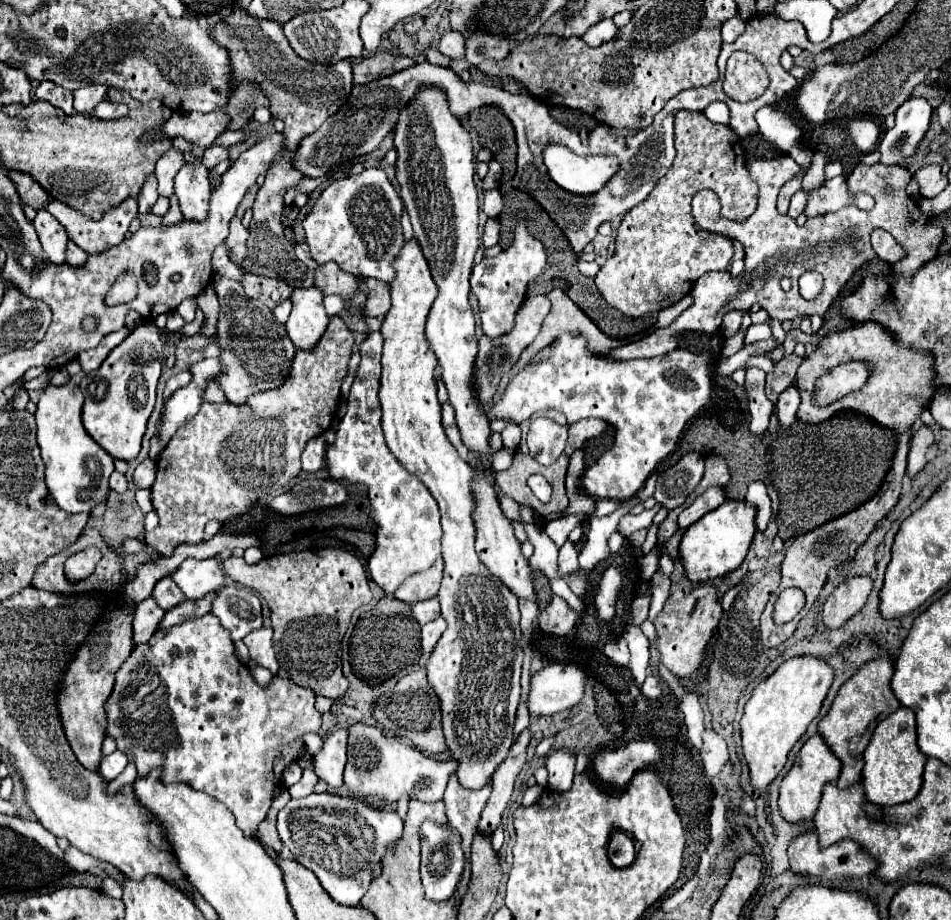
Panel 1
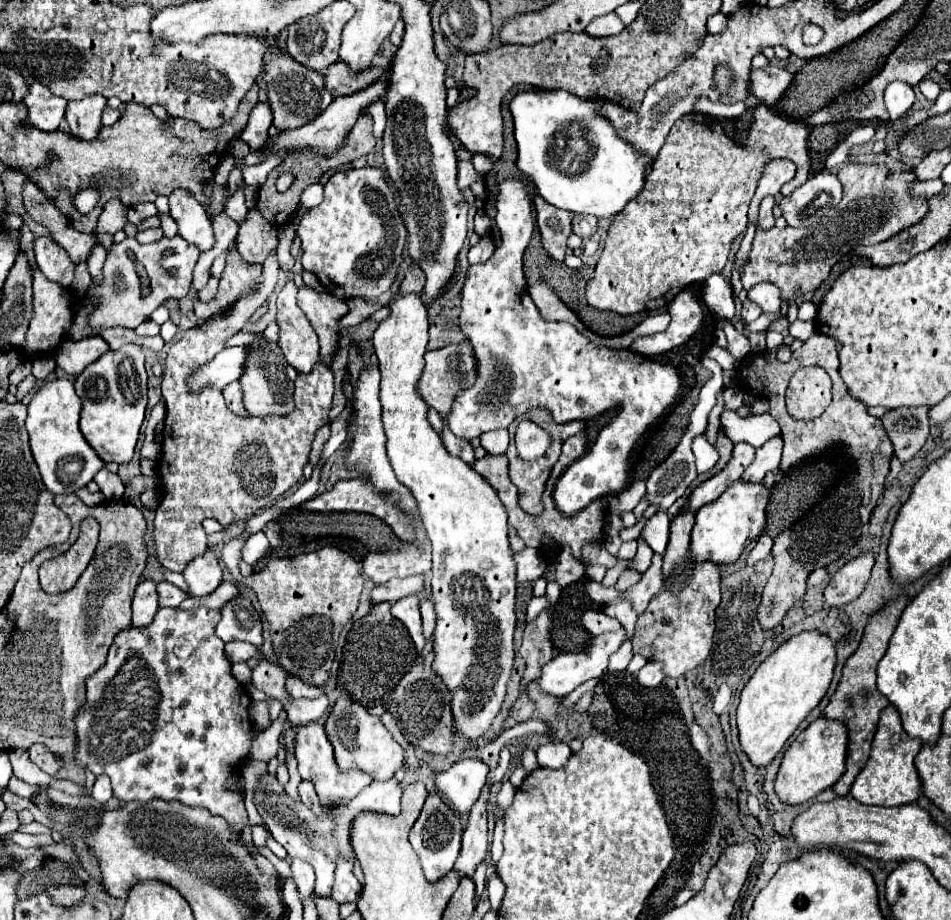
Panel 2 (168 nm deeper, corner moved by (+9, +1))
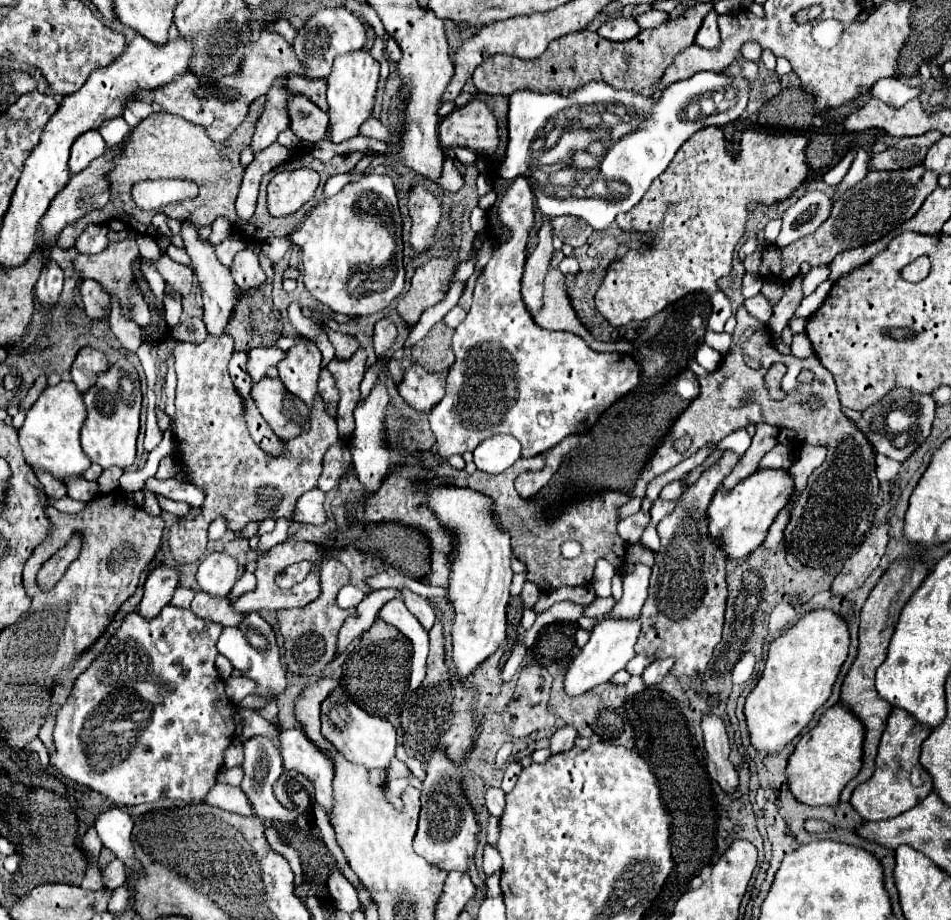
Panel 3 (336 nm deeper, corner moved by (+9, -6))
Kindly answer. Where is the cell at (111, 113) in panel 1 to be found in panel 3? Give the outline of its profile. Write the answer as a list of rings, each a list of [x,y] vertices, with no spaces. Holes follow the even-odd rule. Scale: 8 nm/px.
[[[113,117],[113,119],[107,119],[101,127],[99,127],[99,133],[101,137],[105,139],[105,143],[109,147],[115,147],[119,143],[123,143],[123,139],[127,139],[131,127],[123,121],[123,117]]]

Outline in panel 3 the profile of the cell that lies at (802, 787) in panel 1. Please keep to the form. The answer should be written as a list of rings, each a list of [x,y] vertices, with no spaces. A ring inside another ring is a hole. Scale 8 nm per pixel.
[[[841,703],[827,709],[819,723],[805,733],[795,745],[787,763],[787,785],[791,785],[793,797],[805,805],[835,805],[847,781],[851,781],[861,769],[863,755],[863,725]]]

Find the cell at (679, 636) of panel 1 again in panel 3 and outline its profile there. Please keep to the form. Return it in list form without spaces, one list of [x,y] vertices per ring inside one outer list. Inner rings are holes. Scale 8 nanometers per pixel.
[[[725,451],[725,455],[711,469],[707,469],[697,483],[689,485],[675,511],[657,525],[661,549],[655,553],[649,597],[639,617],[641,633],[635,643],[635,653],[651,657],[653,661],[673,657],[675,665],[671,675],[675,677],[703,675],[715,645],[721,641],[727,599],[727,557],[723,549],[707,537],[707,507],[723,477],[731,473],[737,461],[739,455]]]

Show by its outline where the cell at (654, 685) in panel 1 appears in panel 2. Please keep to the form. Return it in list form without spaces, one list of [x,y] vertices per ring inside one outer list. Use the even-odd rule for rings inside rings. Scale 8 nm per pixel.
[[[647,662],[637,674],[637,682],[645,688],[655,688],[661,684],[661,680],[663,680],[663,664],[661,662]]]

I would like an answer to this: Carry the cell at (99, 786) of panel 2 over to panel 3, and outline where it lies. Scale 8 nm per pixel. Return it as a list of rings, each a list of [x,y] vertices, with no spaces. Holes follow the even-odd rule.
[[[109,807],[107,811],[103,811],[97,821],[95,821],[95,829],[103,841],[105,847],[109,847],[117,859],[121,859],[131,871],[137,869],[135,857],[133,857],[133,845],[131,845],[131,829],[133,829],[133,821],[127,815],[127,811],[123,807]]]

